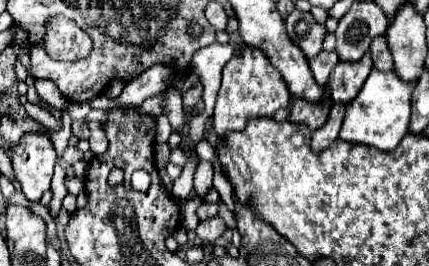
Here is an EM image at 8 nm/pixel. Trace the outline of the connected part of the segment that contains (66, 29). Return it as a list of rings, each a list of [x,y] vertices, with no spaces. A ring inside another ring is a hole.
[[[54,16],[48,20],[44,30],[44,50],[54,60],[76,60],[88,56],[92,40],[88,34],[72,20],[64,16]]]

